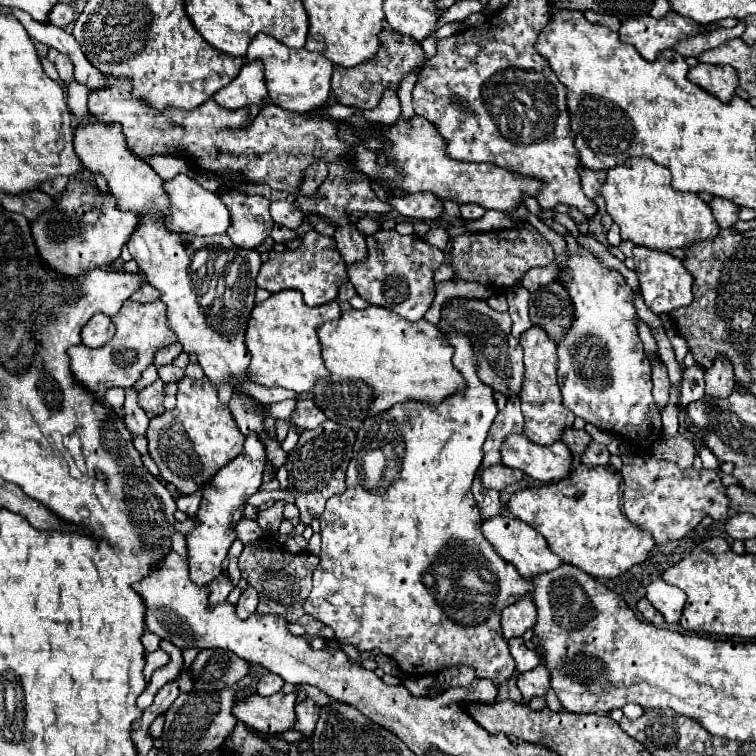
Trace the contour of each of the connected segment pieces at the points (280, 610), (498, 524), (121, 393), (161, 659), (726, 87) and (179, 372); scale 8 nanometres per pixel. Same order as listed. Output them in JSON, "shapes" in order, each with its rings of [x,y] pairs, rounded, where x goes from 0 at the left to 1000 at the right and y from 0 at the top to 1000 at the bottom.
{"shapes":[[[[347,713],[339,721],[325,721],[320,734],[315,737],[315,747],[320,755],[320,763],[341,782],[344,798],[341,811],[362,811],[376,816],[381,824],[394,824],[405,832],[407,840],[421,840],[421,835],[429,829],[423,821],[418,821],[413,813],[402,808],[402,795],[410,787],[413,779],[413,758],[421,747],[421,737],[410,731],[394,731],[386,734],[376,726],[373,718],[365,713]]],[[[659,681],[656,687],[646,687],[638,692],[638,702],[640,702],[640,710],[651,718],[651,724],[656,726],[656,731],[672,742],[675,747],[683,750],[683,755],[693,763],[693,766],[704,766],[714,758],[725,758],[725,755],[733,755],[741,750],[741,745],[746,745],[735,731],[728,729],[722,713],[706,702],[706,697],[698,697],[698,692],[688,689],[688,687],[680,687],[680,684],[664,684]]],[[[149,512],[140,519],[139,526],[147,540],[161,540],[165,529],[165,516],[163,513]]],[[[210,857],[202,864],[194,864],[193,872],[194,878],[190,884],[189,892],[194,909],[196,903],[200,899],[201,890],[206,888],[206,885],[210,885],[222,878],[225,870],[222,869],[222,865],[220,862],[214,861],[214,858]]],[[[921,86],[913,89],[910,104],[929,115],[931,120],[942,123],[952,134],[966,134],[974,115],[976,115],[976,99],[963,86]]],[[[228,480],[220,481],[212,487],[212,501],[221,508],[235,505],[245,497],[243,489],[233,485]]]]}

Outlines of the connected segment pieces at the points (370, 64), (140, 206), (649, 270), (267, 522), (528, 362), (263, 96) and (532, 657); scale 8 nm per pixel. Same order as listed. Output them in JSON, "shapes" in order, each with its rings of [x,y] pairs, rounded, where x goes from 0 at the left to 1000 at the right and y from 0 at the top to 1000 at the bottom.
{"shapes":[[[[503,41],[500,52],[503,52],[503,62],[500,62],[500,70],[492,78],[471,86],[466,91],[442,89],[439,120],[444,123],[444,131],[450,136],[463,139],[463,142],[474,142],[474,144],[495,144],[495,142],[484,142],[484,139],[497,139],[503,134],[508,118],[521,118],[524,120],[529,107],[542,94],[548,94],[561,75],[556,57],[548,54],[540,46],[529,46],[524,41]]],[[[116,152],[116,163],[111,168],[103,168],[98,176],[98,197],[114,224],[140,234],[146,253],[156,261],[159,276],[185,279],[185,284],[190,287],[169,319],[169,332],[172,332],[175,343],[183,348],[185,358],[193,364],[196,374],[214,388],[212,396],[222,403],[225,433],[235,443],[235,451],[241,454],[243,464],[262,470],[262,480],[267,483],[272,499],[286,512],[291,512],[296,504],[304,507],[304,496],[325,499],[331,475],[328,475],[328,464],[323,459],[323,438],[325,438],[325,430],[331,422],[331,411],[336,406],[339,364],[347,351],[341,332],[317,329],[307,321],[307,316],[299,308],[294,308],[294,311],[286,311],[283,316],[278,316],[278,353],[275,353],[275,345],[259,356],[251,353],[254,340],[259,337],[259,332],[272,327],[272,319],[270,319],[270,313],[262,313],[262,311],[233,311],[233,308],[220,306],[217,284],[222,284],[222,276],[220,276],[222,261],[217,258],[217,250],[214,250],[217,239],[169,197],[169,192],[164,189],[164,179],[159,179],[159,168],[132,168],[127,163],[127,157],[122,157],[122,152]]],[[[844,324],[839,327],[839,348],[841,348],[839,358],[847,369],[849,396],[862,414],[868,417],[886,414],[892,409],[907,406],[915,398],[915,364],[910,364],[902,343],[886,335],[876,335],[876,332],[865,332]]],[[[365,663],[357,673],[352,676],[344,676],[341,679],[341,694],[349,700],[349,702],[368,702],[370,692],[373,692],[373,673],[376,673],[376,663]]],[[[701,433],[696,440],[688,443],[688,454],[693,462],[693,512],[688,522],[690,546],[696,554],[693,575],[709,586],[709,589],[728,589],[733,583],[741,583],[741,570],[757,565],[759,549],[743,536],[743,522],[738,515],[735,501],[735,454],[720,443],[717,433]]],[[[345,81],[325,83],[317,91],[317,99],[304,112],[294,115],[280,128],[296,144],[320,144],[328,142],[328,163],[341,152],[348,136],[354,131],[354,122],[349,103],[349,89]]],[[[690,843],[675,845],[675,848],[672,848],[672,856],[675,856],[675,864],[677,864],[680,874],[683,874],[683,885],[685,885],[685,888],[698,888],[698,885],[714,880],[712,864],[709,864],[709,861],[701,861],[701,858],[693,853]]]]}

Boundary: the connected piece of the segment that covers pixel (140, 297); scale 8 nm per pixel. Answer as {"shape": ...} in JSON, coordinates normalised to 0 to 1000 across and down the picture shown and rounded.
{"shape":[[[193,374],[193,377],[188,377],[188,382],[185,382],[185,385],[180,385],[180,388],[175,390],[175,396],[180,396],[180,398],[188,398],[188,401],[206,398],[209,393],[212,393],[212,388],[209,388],[206,382],[201,382],[196,374]]]}

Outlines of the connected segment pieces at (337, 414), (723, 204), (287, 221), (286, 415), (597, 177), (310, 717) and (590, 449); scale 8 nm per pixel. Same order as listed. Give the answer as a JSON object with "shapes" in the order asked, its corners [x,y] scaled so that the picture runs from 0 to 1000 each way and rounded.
{"shapes":[[[[489,403],[476,411],[474,409],[455,411],[450,422],[426,427],[418,435],[418,440],[423,446],[429,480],[431,480],[437,496],[431,504],[426,504],[426,499],[418,501],[418,507],[413,512],[415,533],[423,538],[423,544],[429,544],[429,549],[434,554],[439,554],[450,562],[474,567],[476,560],[487,549],[511,544],[513,538],[519,538],[524,533],[556,530],[556,533],[579,536],[587,525],[593,525],[595,520],[608,517],[614,512],[611,496],[598,483],[598,470],[601,470],[598,456],[593,456],[585,438],[579,438],[579,433],[566,427],[563,422],[540,425],[519,411],[511,411],[508,406]]],[[[944,261],[939,266],[939,274],[942,274],[942,282],[952,298],[952,303],[966,303],[974,292],[976,292],[976,282],[979,282],[979,274],[966,269],[963,263],[955,263],[955,261]]],[[[360,266],[357,284],[365,295],[370,295],[376,300],[384,300],[384,303],[397,300],[397,295],[402,292],[402,282],[397,276],[392,276],[389,271],[378,269],[378,266]]],[[[378,528],[368,533],[360,533],[360,536],[347,536],[349,546],[360,549],[362,554],[384,554],[384,546],[389,544],[392,538],[392,528]]],[[[767,216],[767,221],[765,221],[765,229],[767,229],[767,242],[770,242],[772,255],[775,255],[780,263],[786,263],[786,261],[791,258],[791,253],[794,253],[799,237],[802,237],[802,229],[799,229],[799,226],[783,226],[783,224],[772,221],[770,216]]],[[[402,925],[397,930],[392,930],[392,967],[399,967],[405,975],[413,972],[415,962],[418,962],[418,954],[423,948],[423,935],[413,927],[413,925]]],[[[780,586],[775,591],[775,597],[770,599],[770,612],[772,615],[804,615],[804,607],[807,607],[807,597],[802,594],[802,589],[794,589],[794,586]]]]}

